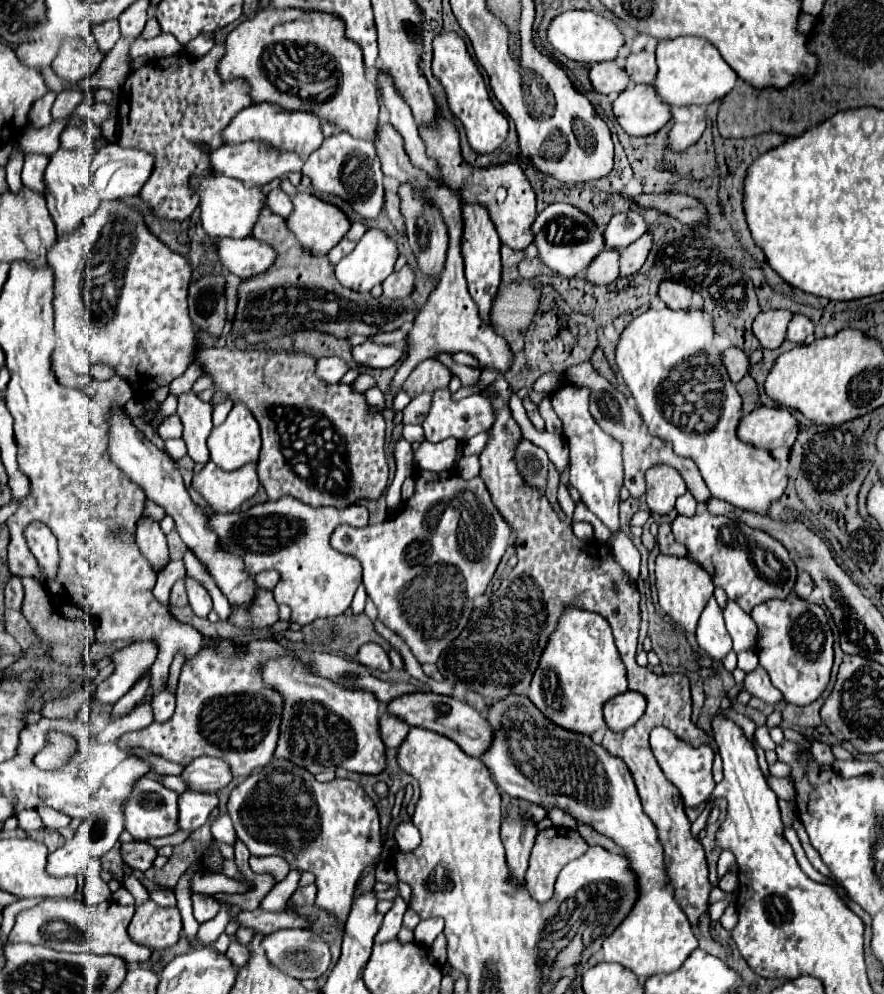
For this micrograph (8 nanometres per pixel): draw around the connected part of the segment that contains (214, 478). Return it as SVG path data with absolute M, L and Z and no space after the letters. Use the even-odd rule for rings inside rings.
M212 460L194 474L194 488L212 504L216 512L234 512L250 500L260 482L256 474L256 464L246 464L238 470L224 472Z

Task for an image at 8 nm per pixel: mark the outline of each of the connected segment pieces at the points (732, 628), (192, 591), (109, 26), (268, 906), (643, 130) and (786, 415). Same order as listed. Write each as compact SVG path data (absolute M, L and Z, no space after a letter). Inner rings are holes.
M734 600L726 602L724 620L726 620L726 628L734 640L734 652L756 646L758 628L756 628L754 620L750 618L750 614L746 614Z
M186 578L186 590L188 590L188 602L190 602L194 614L200 618L206 618L208 612L212 610L212 600L210 600L208 592L192 578Z
M108 20L108 22L102 22L100 26L94 26L92 28L92 34L94 34L98 46L102 48L102 52L108 54L112 50L112 46L116 44L116 40L120 38L118 20Z
M290 870L290 874L286 876L286 880L282 880L280 884L276 884L268 896L262 900L262 908L268 912L284 912L286 910L286 900L294 894L294 890L298 888L298 880L300 880L302 872L300 870Z
M632 84L614 100L618 124L630 136L648 136L666 126L672 118L670 106L658 100L654 86Z
M760 406L740 420L738 438L758 448L790 448L798 436L798 422L786 408Z

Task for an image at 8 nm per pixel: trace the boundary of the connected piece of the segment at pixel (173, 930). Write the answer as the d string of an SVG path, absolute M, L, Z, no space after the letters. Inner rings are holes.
M152 900L136 906L136 914L128 926L130 938L148 948L174 946L180 930L182 918L178 908L162 908Z

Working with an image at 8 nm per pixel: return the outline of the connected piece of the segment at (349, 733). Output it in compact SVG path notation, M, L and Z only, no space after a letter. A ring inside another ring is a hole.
M290 656L266 662L262 676L284 696L276 758L288 758L312 774L338 766L360 774L380 774L386 768L386 746L378 726L380 704L370 692L346 690L328 678L314 676L308 666Z

